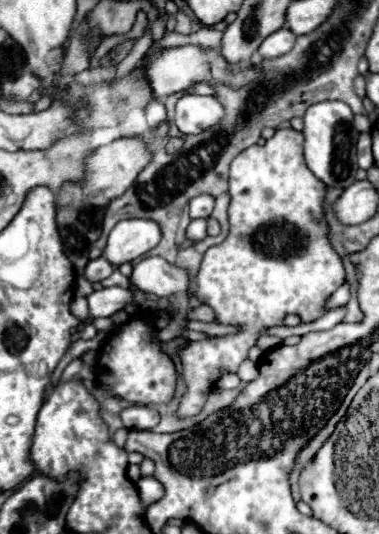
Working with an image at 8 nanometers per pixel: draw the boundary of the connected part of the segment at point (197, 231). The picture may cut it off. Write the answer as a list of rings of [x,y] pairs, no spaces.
[[[196,218],[196,220],[190,222],[186,236],[190,240],[196,240],[198,242],[198,240],[202,240],[206,236],[206,226],[208,226],[208,218]]]

